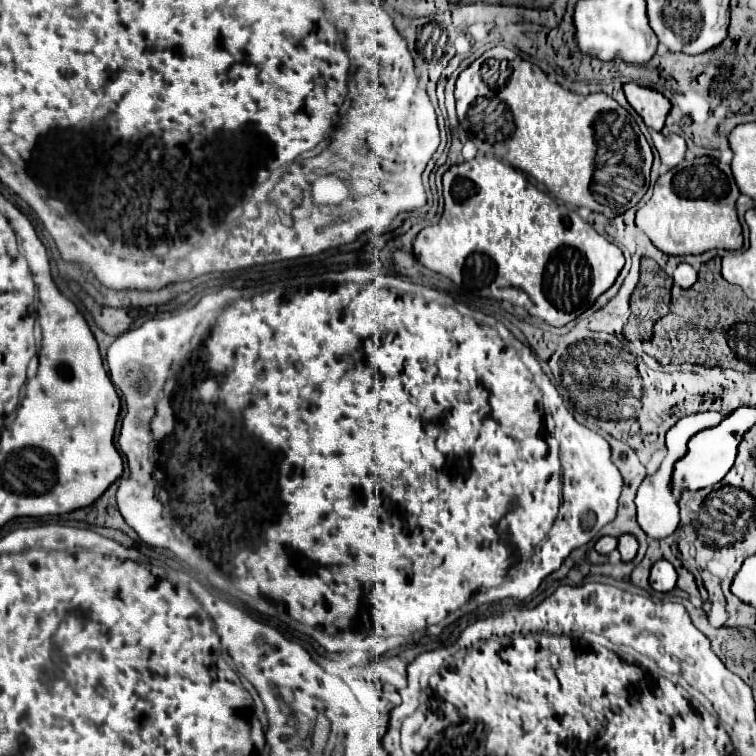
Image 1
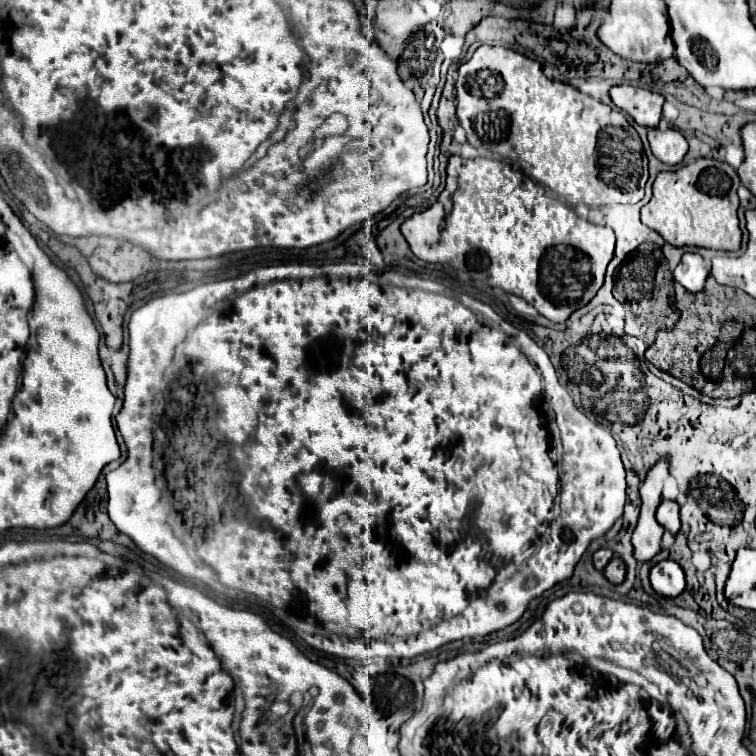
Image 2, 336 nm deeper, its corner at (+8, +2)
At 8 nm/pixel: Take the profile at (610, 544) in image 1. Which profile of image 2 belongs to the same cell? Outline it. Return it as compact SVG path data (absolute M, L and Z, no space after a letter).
M598 549L594 555L592 555L592 559L594 559L594 567L598 569L598 571L604 571L604 567L608 565L608 561L614 557L614 553L610 551L610 549Z

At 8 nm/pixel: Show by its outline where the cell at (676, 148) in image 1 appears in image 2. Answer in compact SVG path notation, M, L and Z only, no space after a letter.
M650 129L648 131L650 149L656 159L666 165L678 165L688 152L688 142L684 135L676 129Z

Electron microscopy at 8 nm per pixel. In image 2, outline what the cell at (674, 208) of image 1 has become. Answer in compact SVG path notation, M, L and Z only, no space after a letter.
M696 159L678 171L658 173L654 181L654 195L642 207L642 223L654 229L666 243L674 247L694 245L720 251L740 249L740 227L738 227L738 195L736 189L740 179L724 161Z

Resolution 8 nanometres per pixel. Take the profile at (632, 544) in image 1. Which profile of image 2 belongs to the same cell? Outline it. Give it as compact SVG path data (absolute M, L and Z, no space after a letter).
M614 557L604 569L604 575L606 575L606 579L610 583L622 583L624 581L624 573L626 573L626 563L620 557Z

